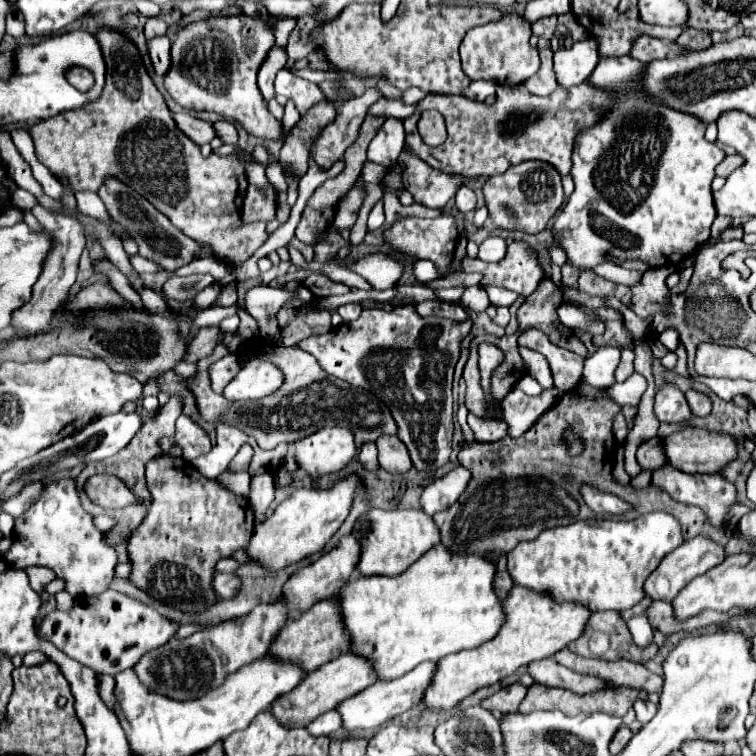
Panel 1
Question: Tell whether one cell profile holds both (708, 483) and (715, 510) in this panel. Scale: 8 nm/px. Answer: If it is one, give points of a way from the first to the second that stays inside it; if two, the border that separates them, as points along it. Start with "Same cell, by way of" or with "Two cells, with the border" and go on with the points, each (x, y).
Same cell, by way of (711, 497)

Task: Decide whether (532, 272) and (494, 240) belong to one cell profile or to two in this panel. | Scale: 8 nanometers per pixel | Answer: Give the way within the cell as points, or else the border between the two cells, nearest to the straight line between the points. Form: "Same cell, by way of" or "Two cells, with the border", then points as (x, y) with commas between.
Two cells, with the border (477, 257), (480, 260), (483, 260), (487, 263), (499, 262), (507, 254), (509, 245)

